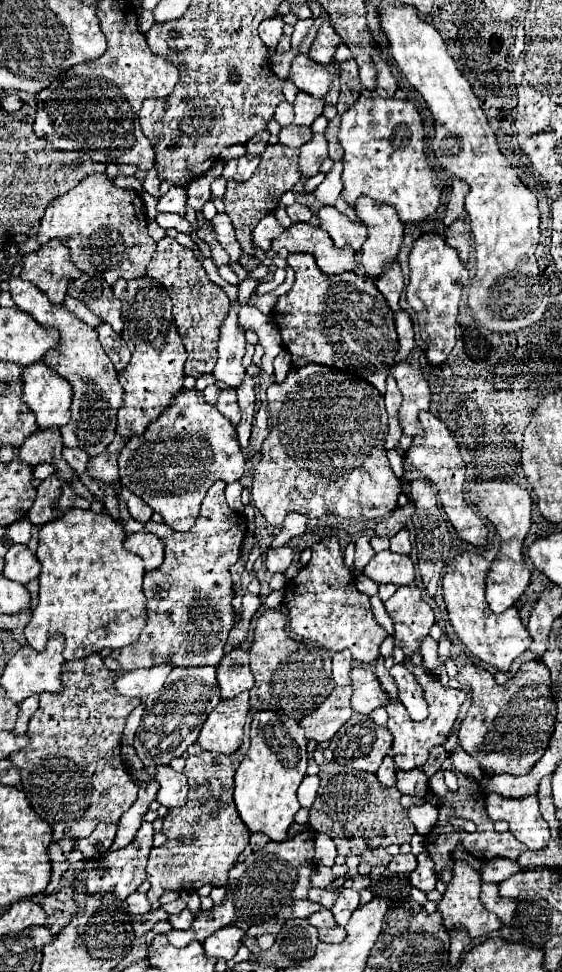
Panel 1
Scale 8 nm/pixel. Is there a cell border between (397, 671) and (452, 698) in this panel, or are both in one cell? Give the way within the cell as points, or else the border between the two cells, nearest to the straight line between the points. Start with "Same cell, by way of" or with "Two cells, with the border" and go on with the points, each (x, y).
Two cells, with the border (427, 717), (429, 707), (426, 703), (424, 688), (418, 683), (418, 679), (415, 678), (415, 675), (406, 667), (404, 662)

